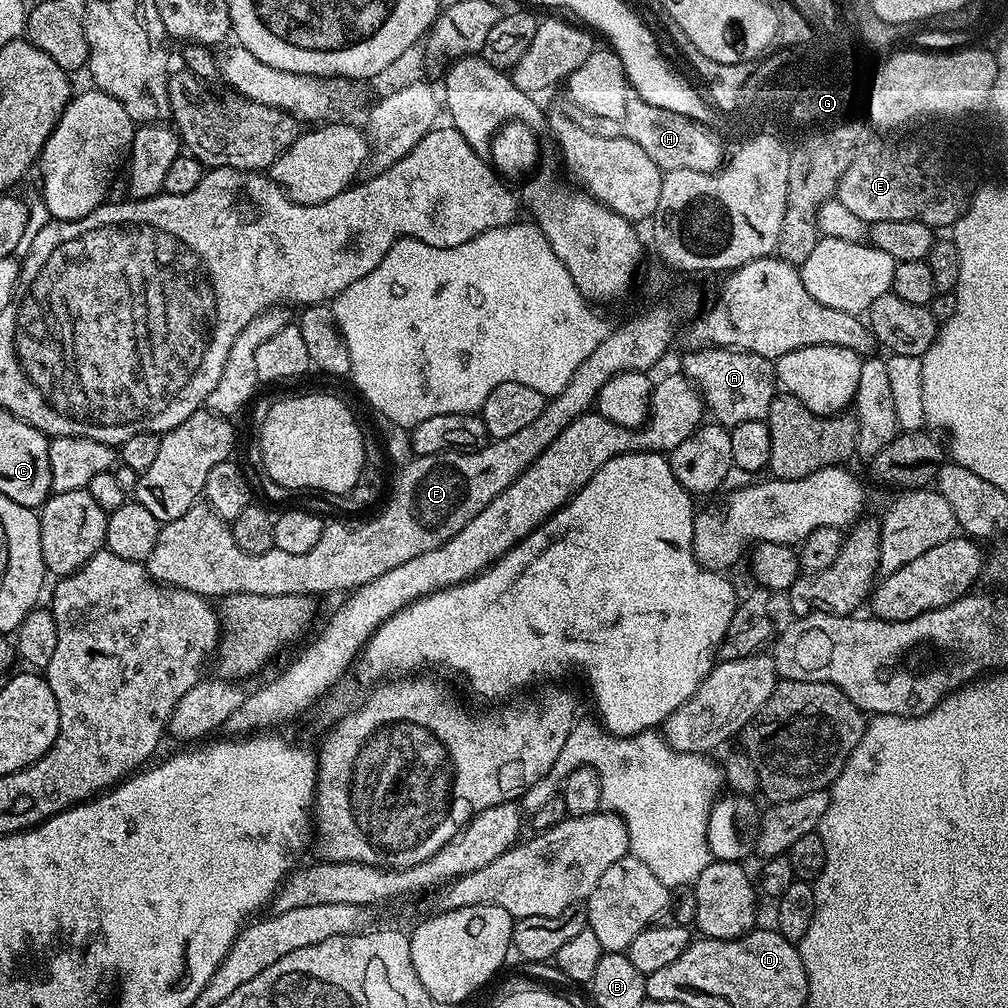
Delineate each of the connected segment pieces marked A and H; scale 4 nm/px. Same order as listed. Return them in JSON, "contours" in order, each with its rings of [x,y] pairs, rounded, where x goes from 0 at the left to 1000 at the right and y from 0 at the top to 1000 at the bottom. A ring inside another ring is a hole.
{"contours":[[[[694,343],[679,357],[678,372],[694,387],[700,405],[719,423],[758,417],[764,407],[766,394],[771,392],[772,378],[767,358],[747,349],[725,345]]],[[[640,99],[624,102],[614,123],[614,134],[637,145],[658,172],[665,169],[709,171],[720,158],[720,143],[718,147],[713,133],[702,127],[706,125],[697,119],[681,117],[681,113],[669,113],[669,109],[657,109],[657,105],[645,105]]]]}

